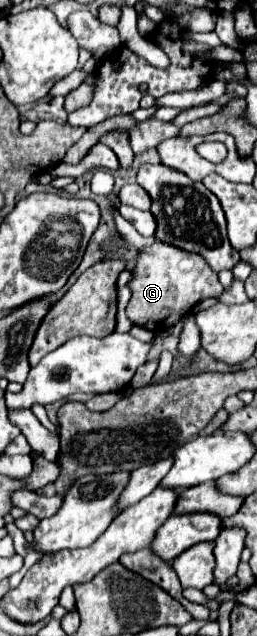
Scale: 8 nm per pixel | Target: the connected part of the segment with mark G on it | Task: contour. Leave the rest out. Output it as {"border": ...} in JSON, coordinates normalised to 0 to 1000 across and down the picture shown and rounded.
{"border":[[[615,376],[537,398],[529,417],[514,423],[514,439],[498,442],[498,454],[514,458],[514,470],[490,483],[498,502],[521,511],[584,520],[630,520],[630,511],[669,511],[630,505],[661,498],[700,498],[770,473],[802,467],[856,467],[856,461],[872,461],[848,432],[770,398],[732,398],[685,385],[630,382]]]}

